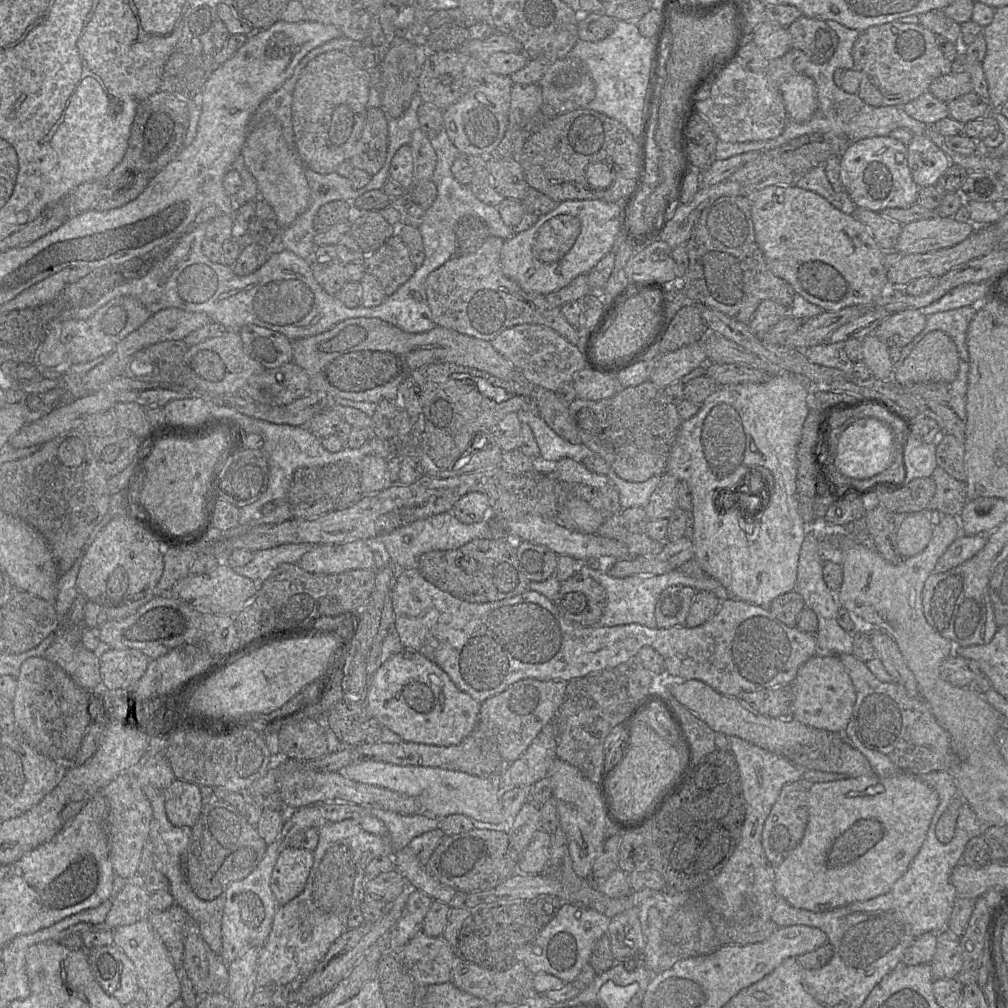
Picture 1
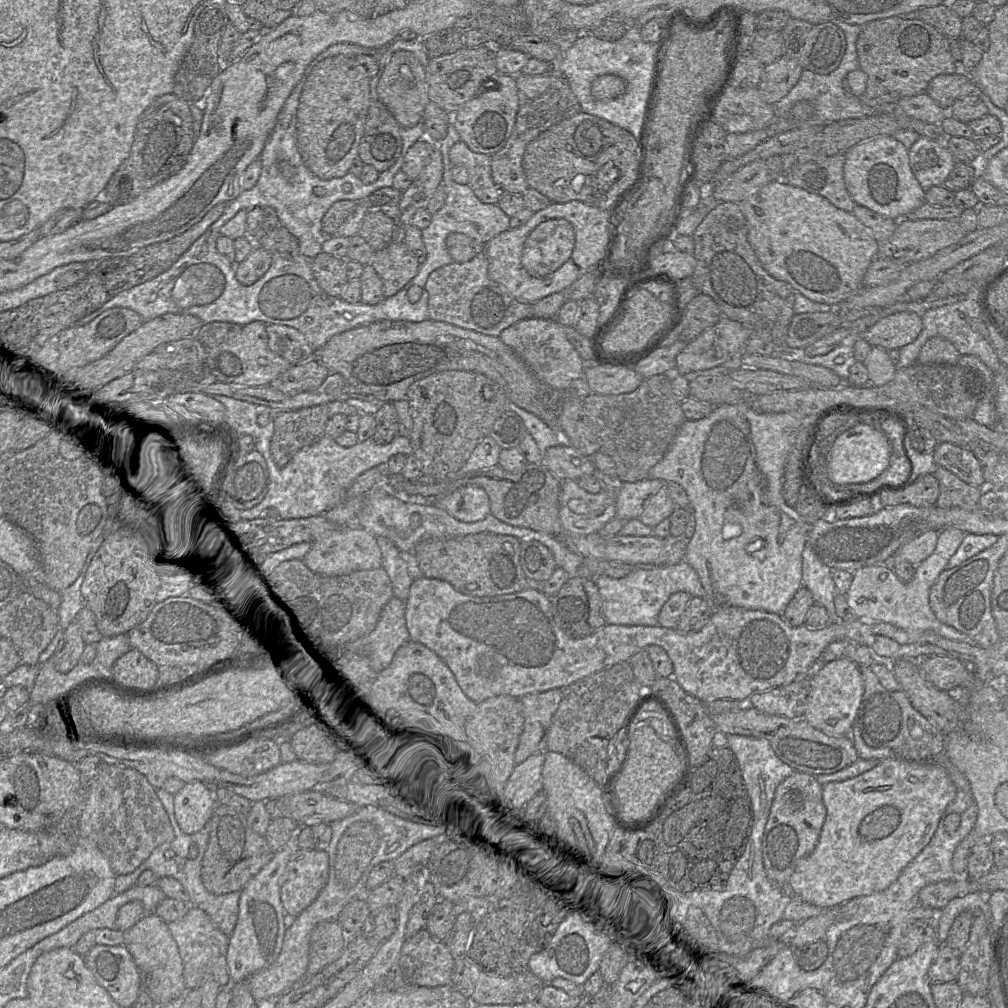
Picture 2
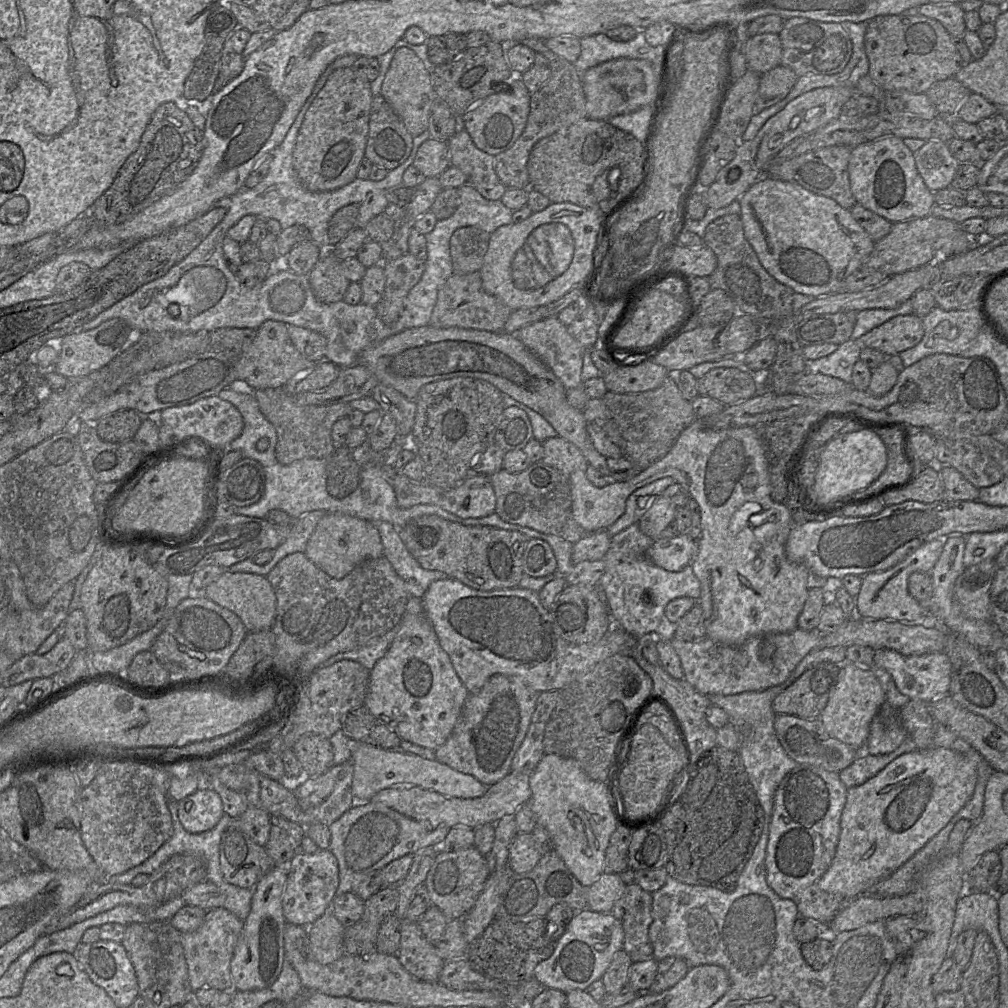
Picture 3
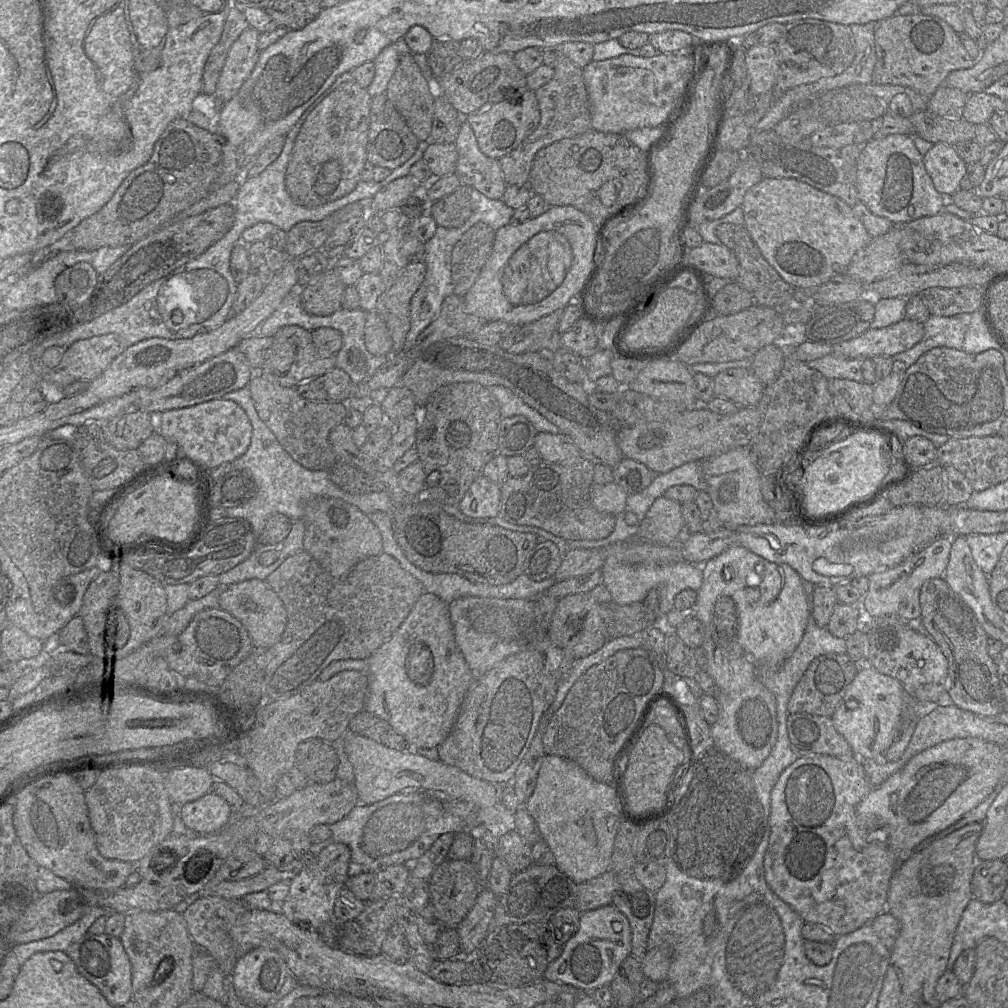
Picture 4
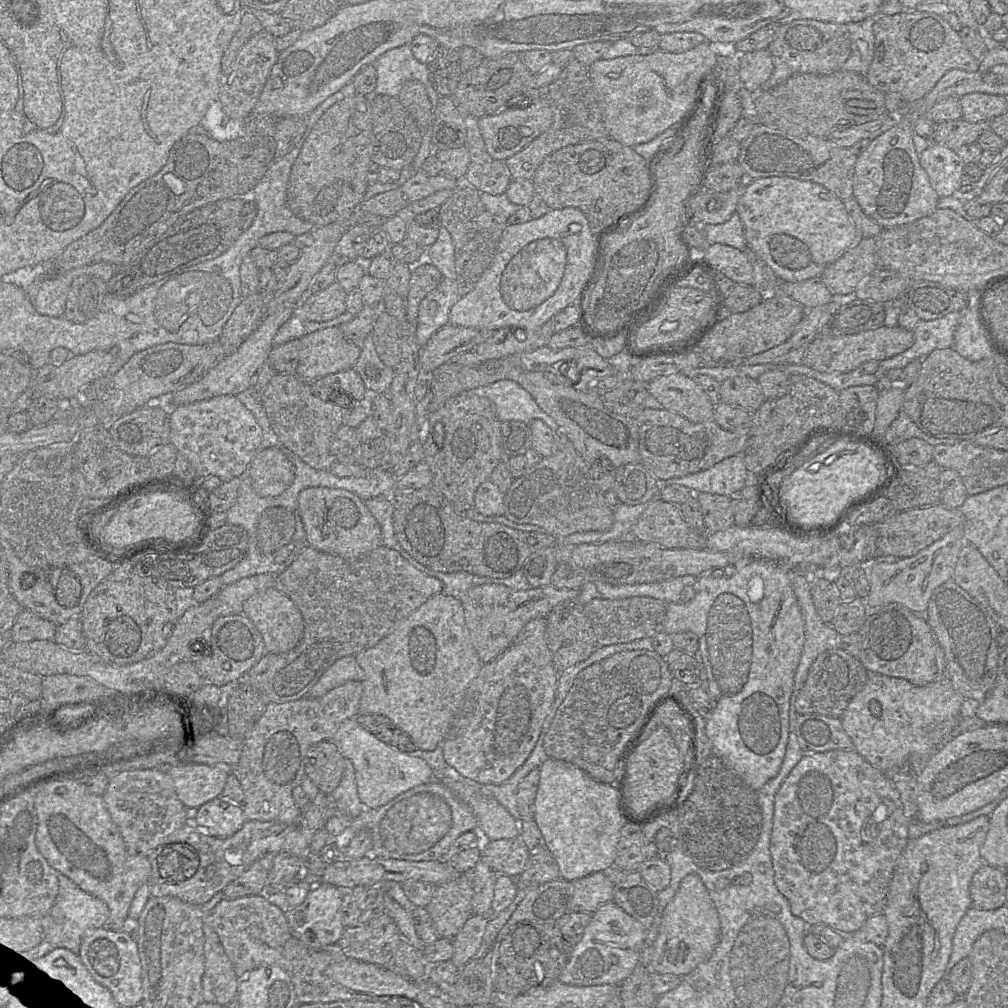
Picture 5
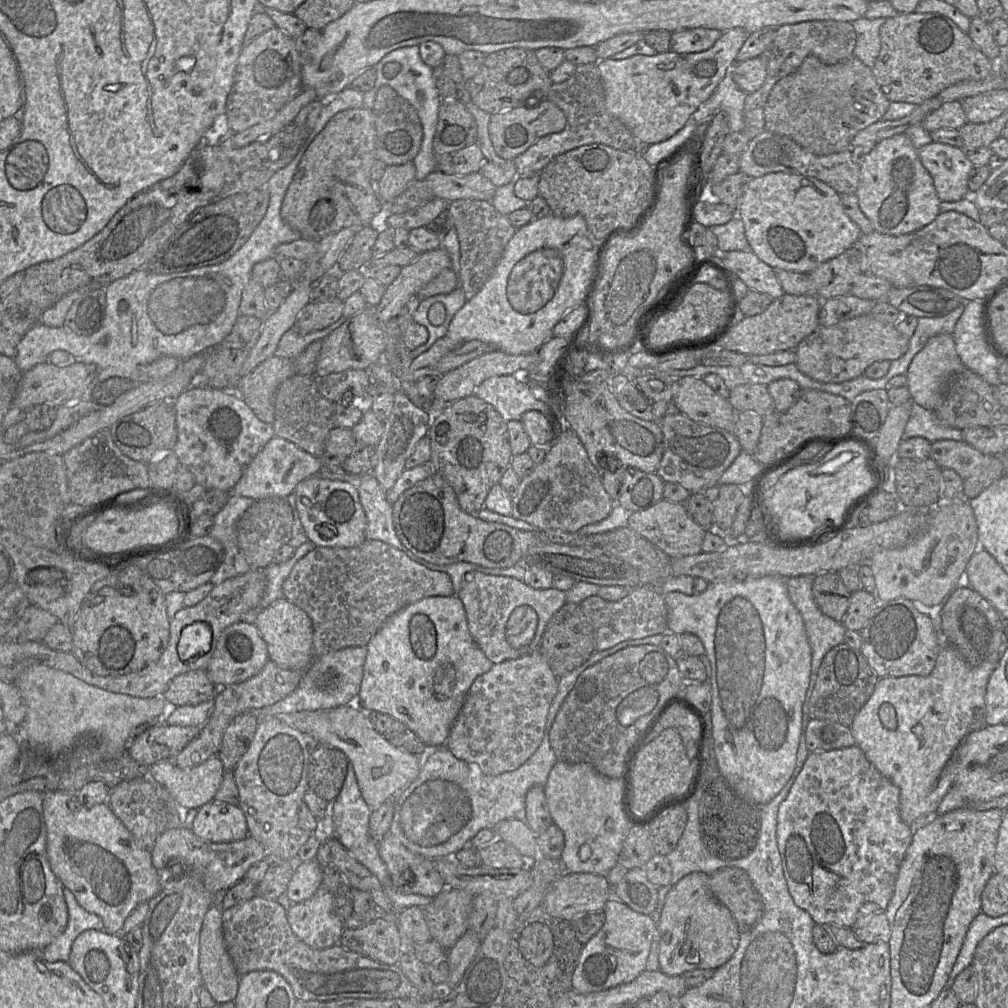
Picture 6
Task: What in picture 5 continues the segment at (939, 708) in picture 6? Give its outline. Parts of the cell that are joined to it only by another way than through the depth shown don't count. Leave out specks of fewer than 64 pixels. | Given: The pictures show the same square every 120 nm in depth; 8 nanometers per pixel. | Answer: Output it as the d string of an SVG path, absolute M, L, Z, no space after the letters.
M869 673L863 690L856 694L840 717L843 729L851 738L854 749L871 765L889 777L890 774L908 772L918 781L929 759L956 734L956 726L963 716L976 715L975 702L968 702L952 687L947 677L927 685L918 686L904 678Z

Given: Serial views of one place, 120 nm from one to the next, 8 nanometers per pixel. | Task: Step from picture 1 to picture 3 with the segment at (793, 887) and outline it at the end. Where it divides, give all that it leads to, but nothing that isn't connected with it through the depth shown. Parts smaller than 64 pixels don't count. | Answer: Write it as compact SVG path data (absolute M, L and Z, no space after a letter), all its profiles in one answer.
M931 747L904 753L865 783L848 788L840 819L835 856L818 881L820 889L844 899L854 899L888 877L939 833L970 800L977 783L977 763L947 748Z

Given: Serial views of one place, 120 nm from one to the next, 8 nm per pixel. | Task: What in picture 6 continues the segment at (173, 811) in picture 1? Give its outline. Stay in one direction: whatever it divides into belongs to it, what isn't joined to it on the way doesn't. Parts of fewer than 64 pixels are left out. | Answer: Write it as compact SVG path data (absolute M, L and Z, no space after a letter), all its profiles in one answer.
M216 800L198 809L192 831L199 838L216 843L239 841L249 836L240 806Z

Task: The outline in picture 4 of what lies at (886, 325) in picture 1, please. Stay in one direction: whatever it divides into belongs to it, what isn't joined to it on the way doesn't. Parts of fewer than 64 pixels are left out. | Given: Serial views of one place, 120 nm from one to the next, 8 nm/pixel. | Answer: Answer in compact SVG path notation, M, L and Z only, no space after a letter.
M904 318L883 328L869 328L856 338L832 345L832 355L838 358L866 359L894 356L912 348L924 334L922 323Z

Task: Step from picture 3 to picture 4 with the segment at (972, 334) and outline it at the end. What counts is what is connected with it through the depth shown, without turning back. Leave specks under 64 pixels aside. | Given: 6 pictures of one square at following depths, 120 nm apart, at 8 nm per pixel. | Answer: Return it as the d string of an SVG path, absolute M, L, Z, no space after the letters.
M960 313L950 317L931 315L924 323L924 334L916 345L907 351L892 356L892 360L903 361L907 368L927 351L936 347L962 350L965 333L971 322L970 313Z

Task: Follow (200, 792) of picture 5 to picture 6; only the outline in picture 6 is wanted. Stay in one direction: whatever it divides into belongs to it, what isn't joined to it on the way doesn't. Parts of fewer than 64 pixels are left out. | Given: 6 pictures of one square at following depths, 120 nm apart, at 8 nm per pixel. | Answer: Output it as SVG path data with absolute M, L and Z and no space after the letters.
M219 756L191 768L181 768L173 760L162 760L151 765L149 779L163 786L181 808L199 809L214 800L225 772Z

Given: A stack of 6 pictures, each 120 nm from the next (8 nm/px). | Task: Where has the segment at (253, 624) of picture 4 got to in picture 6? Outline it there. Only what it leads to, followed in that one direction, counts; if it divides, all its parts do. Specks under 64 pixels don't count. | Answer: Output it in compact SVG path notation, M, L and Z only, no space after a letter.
M280 598L261 610L255 625L267 644L269 660L284 669L305 672L313 663L313 624L309 616L286 598Z

